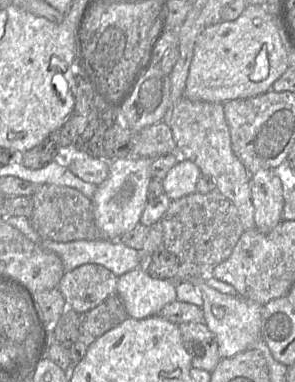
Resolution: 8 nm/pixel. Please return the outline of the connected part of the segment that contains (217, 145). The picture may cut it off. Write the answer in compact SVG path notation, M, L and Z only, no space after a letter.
M183 96L173 108L168 109L163 121L172 130L176 152L180 158L192 161L197 165L201 174L214 179L216 190L236 207L244 230L256 228L250 189L250 173L232 150L223 104L191 101Z

